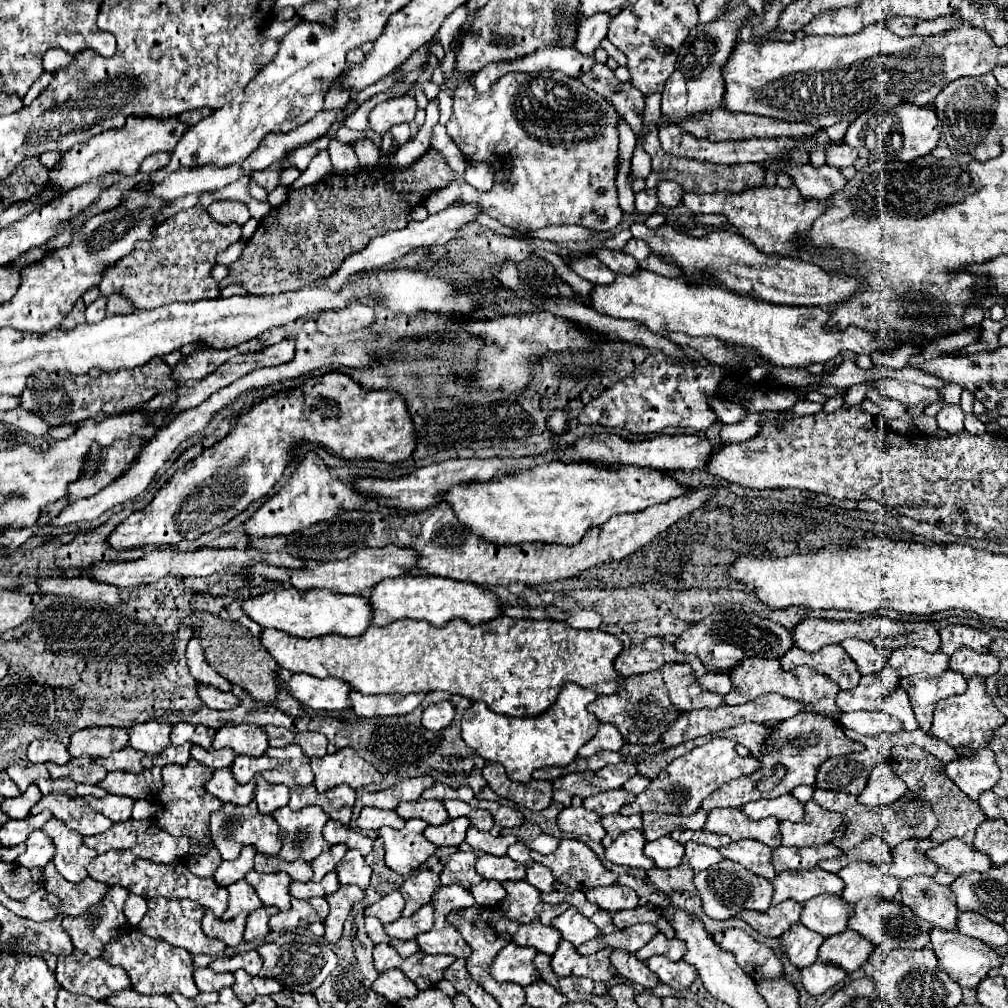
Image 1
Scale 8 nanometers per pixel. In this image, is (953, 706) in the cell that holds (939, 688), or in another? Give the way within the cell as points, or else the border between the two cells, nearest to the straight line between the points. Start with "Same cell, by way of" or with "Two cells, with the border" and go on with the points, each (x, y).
Two cells, with the border (930, 733), (936, 705), (941, 700), (964, 693), (967, 689), (967, 680)

